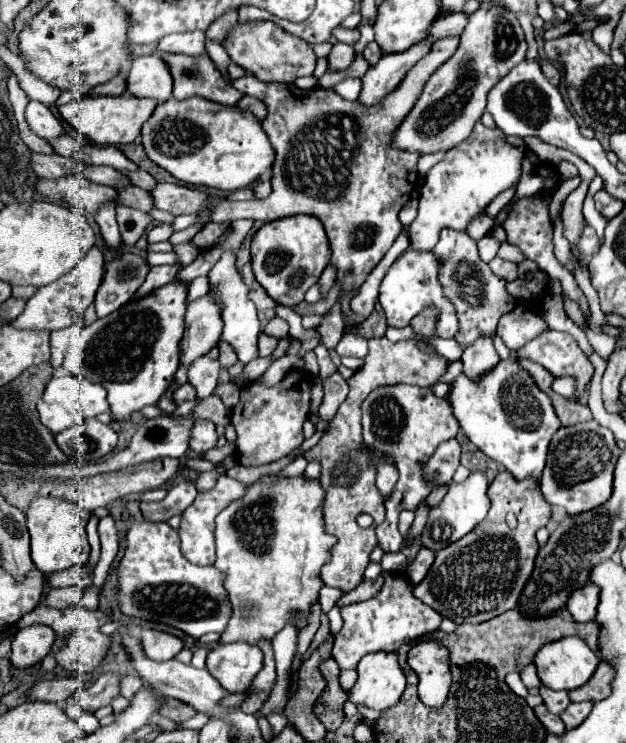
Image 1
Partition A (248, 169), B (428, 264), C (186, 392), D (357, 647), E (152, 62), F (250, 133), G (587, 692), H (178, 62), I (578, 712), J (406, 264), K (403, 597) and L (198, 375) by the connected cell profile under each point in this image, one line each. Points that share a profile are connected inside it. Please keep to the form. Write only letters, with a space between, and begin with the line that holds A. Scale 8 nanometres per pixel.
A F
B J
C
D K
E
G
H
I
L

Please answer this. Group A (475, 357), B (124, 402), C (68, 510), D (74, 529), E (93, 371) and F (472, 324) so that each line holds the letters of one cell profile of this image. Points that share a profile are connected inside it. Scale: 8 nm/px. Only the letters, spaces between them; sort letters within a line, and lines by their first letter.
A
B E
C D
F

